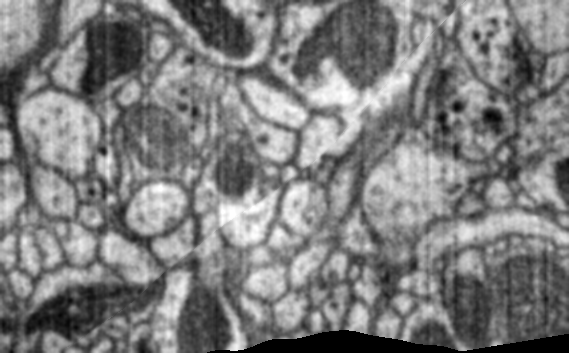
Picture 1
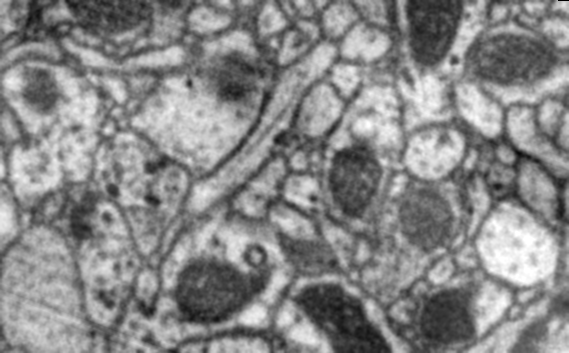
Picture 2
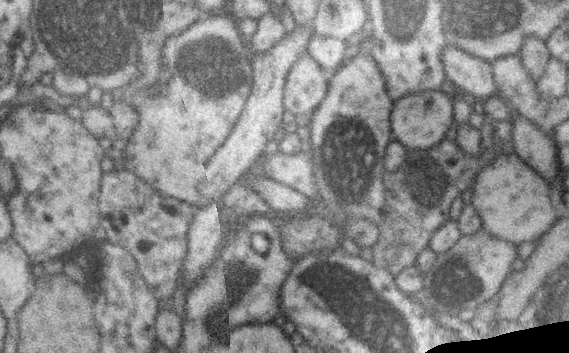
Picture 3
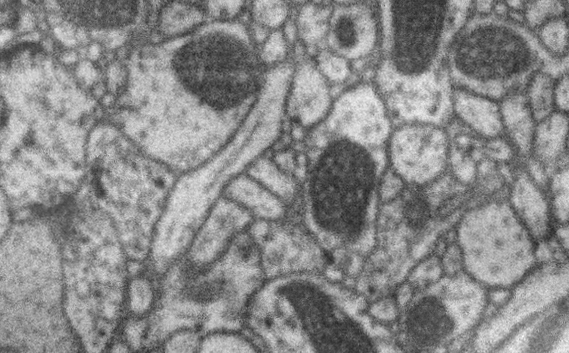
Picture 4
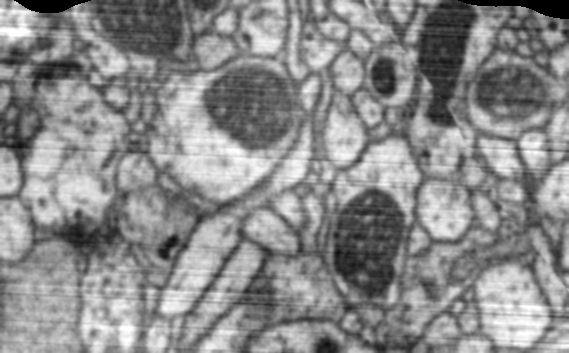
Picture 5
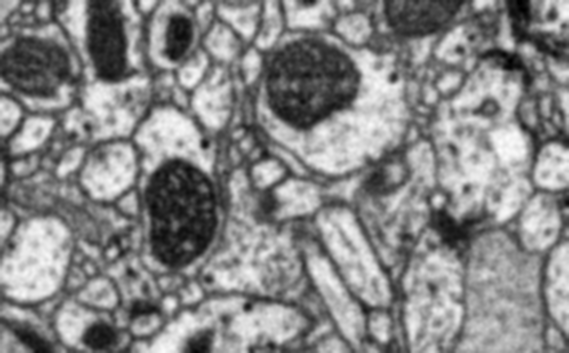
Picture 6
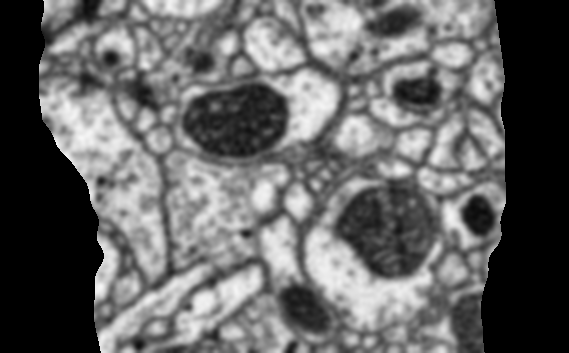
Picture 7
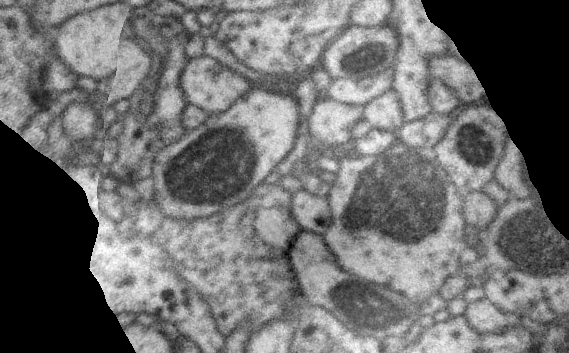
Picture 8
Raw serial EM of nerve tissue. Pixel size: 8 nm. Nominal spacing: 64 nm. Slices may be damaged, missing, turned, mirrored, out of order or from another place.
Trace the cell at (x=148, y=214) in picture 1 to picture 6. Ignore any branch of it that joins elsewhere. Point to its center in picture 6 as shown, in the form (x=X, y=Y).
(x=112, y=168)

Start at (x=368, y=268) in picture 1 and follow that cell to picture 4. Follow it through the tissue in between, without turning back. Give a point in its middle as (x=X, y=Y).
(x=266, y=5)

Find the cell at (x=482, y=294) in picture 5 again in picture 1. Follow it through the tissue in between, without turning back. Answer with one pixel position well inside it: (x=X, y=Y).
(x=54, y=129)

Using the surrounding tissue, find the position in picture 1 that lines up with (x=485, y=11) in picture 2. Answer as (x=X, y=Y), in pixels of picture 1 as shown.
(x=154, y=333)

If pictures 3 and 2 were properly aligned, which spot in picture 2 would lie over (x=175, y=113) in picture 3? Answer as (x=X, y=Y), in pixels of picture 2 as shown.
(x=182, y=81)

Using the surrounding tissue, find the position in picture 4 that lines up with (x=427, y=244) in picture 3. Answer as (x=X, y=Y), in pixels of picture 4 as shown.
(x=411, y=274)

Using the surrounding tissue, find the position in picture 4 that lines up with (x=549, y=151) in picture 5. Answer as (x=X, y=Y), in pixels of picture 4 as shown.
(x=531, y=108)

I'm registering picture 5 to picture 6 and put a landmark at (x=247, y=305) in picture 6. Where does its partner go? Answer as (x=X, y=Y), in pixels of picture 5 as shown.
(x=292, y=335)

